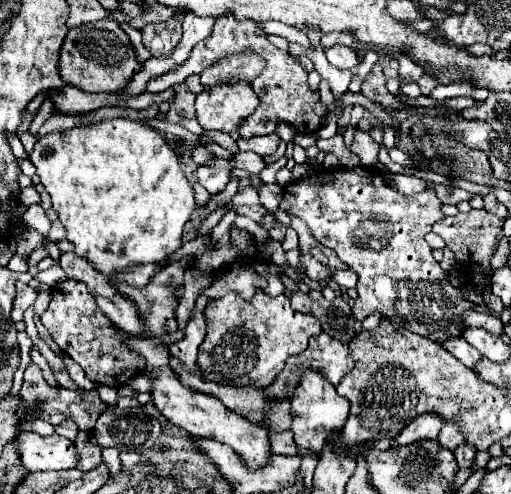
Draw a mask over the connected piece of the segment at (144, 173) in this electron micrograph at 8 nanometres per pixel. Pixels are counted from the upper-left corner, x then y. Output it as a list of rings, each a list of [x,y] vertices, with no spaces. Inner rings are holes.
[[[113,118],[77,126],[65,132],[51,132],[35,142],[29,160],[35,164],[37,176],[53,200],[53,210],[67,228],[67,240],[75,244],[75,254],[87,258],[113,282],[121,280],[141,288],[155,272],[161,270],[157,262],[181,248],[183,226],[197,208],[195,196],[179,166],[177,152],[151,126],[129,118]],[[131,262],[139,262],[141,266],[133,268],[131,272],[123,272],[123,268],[127,268]]]

